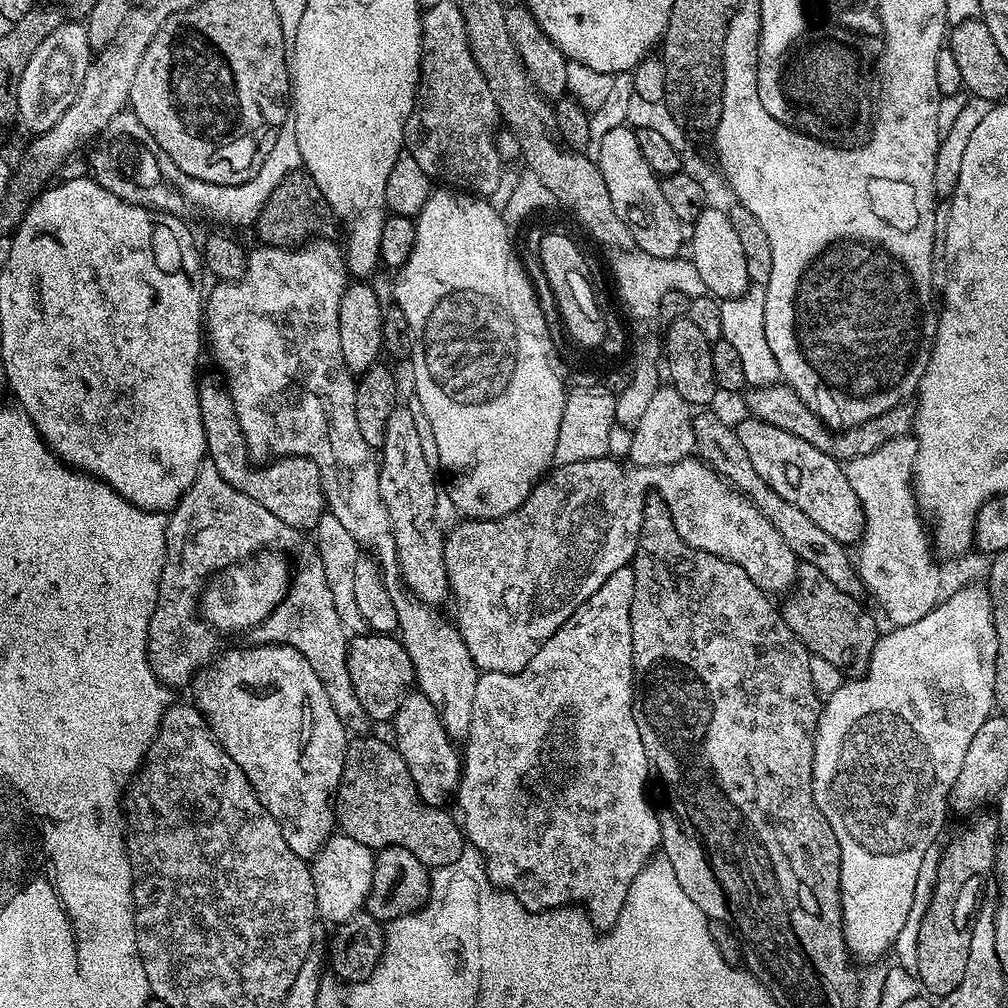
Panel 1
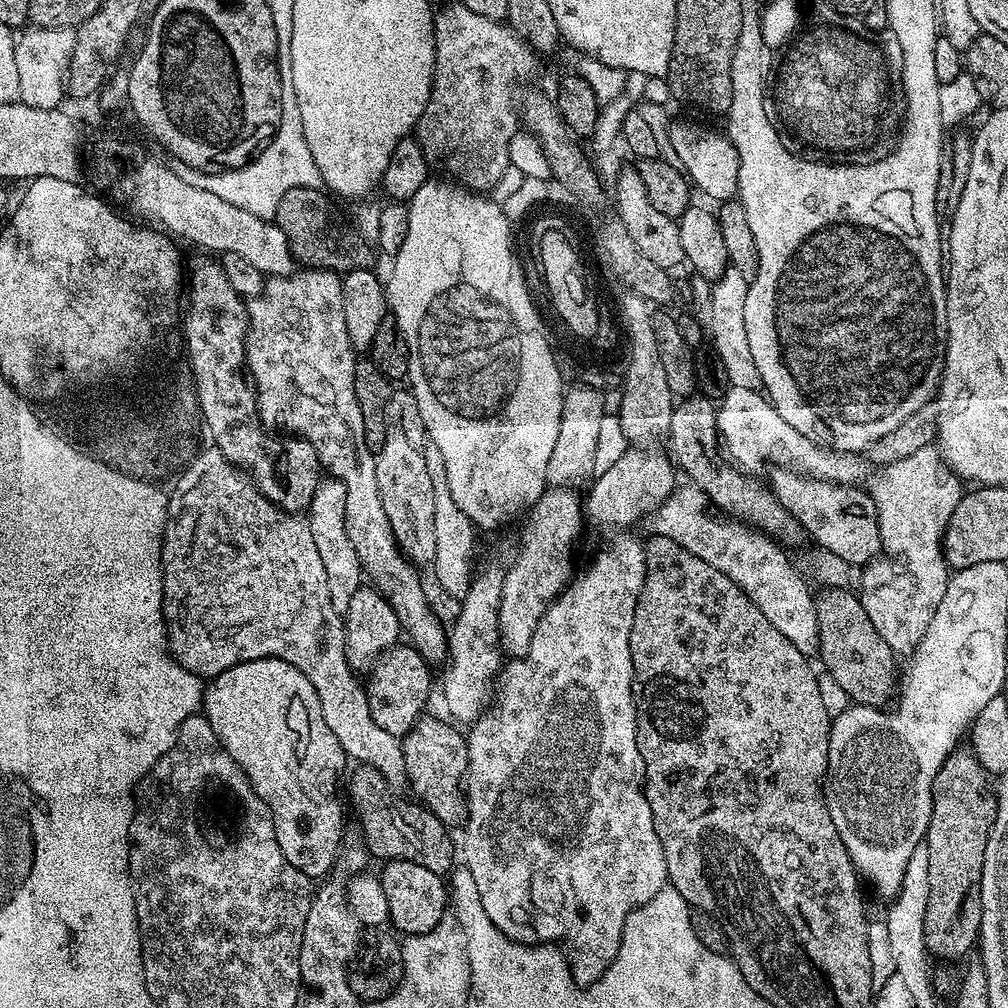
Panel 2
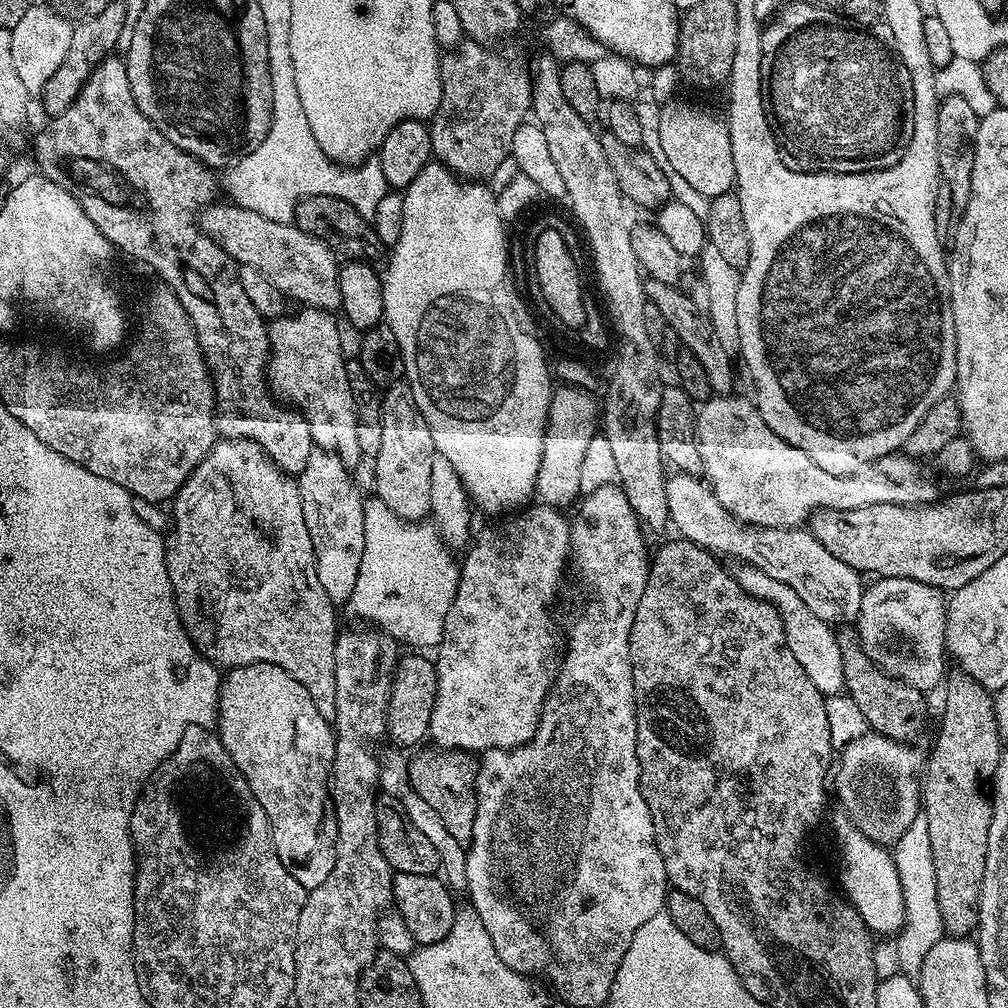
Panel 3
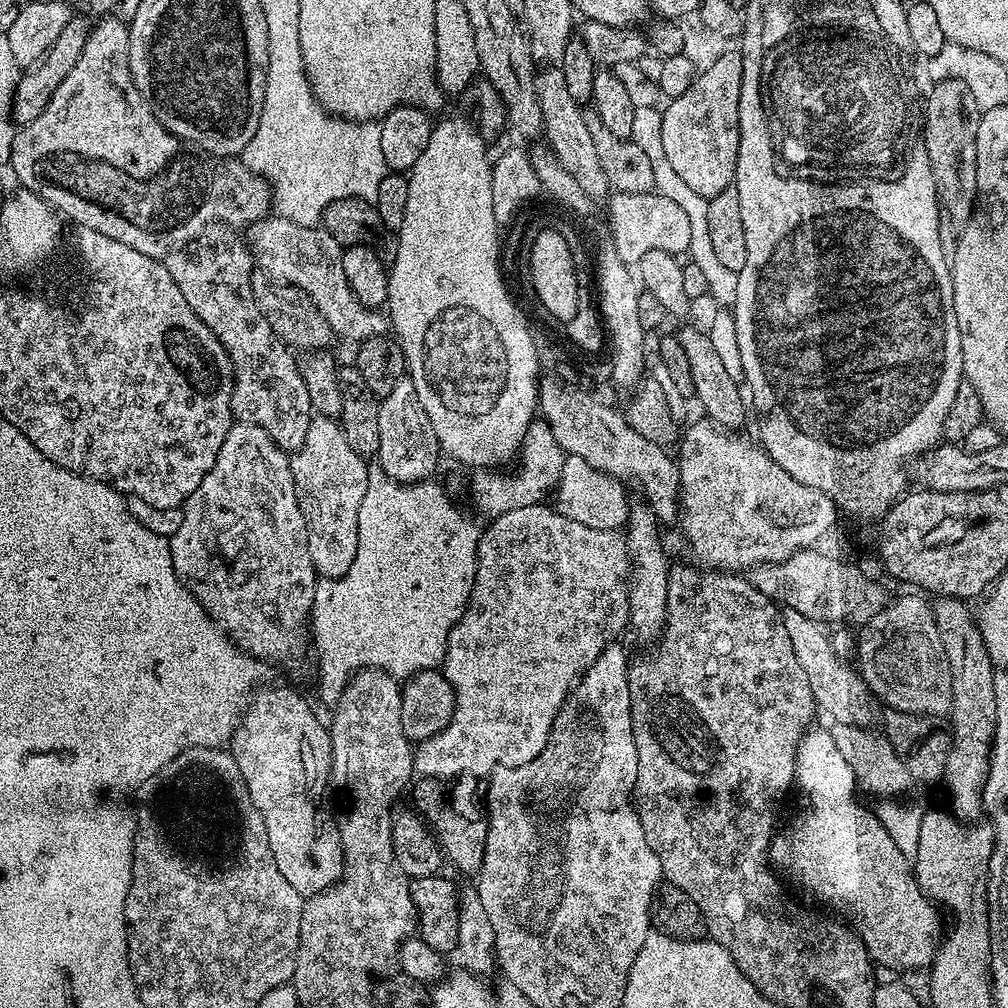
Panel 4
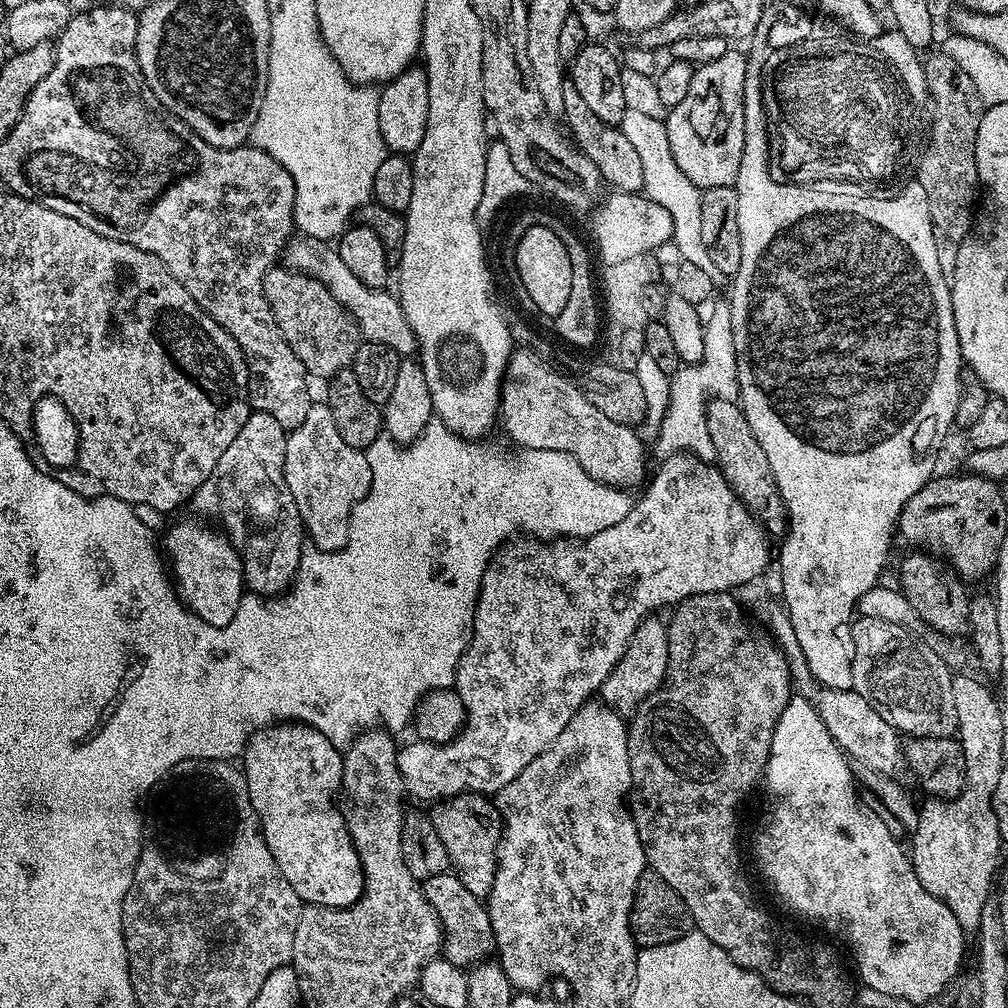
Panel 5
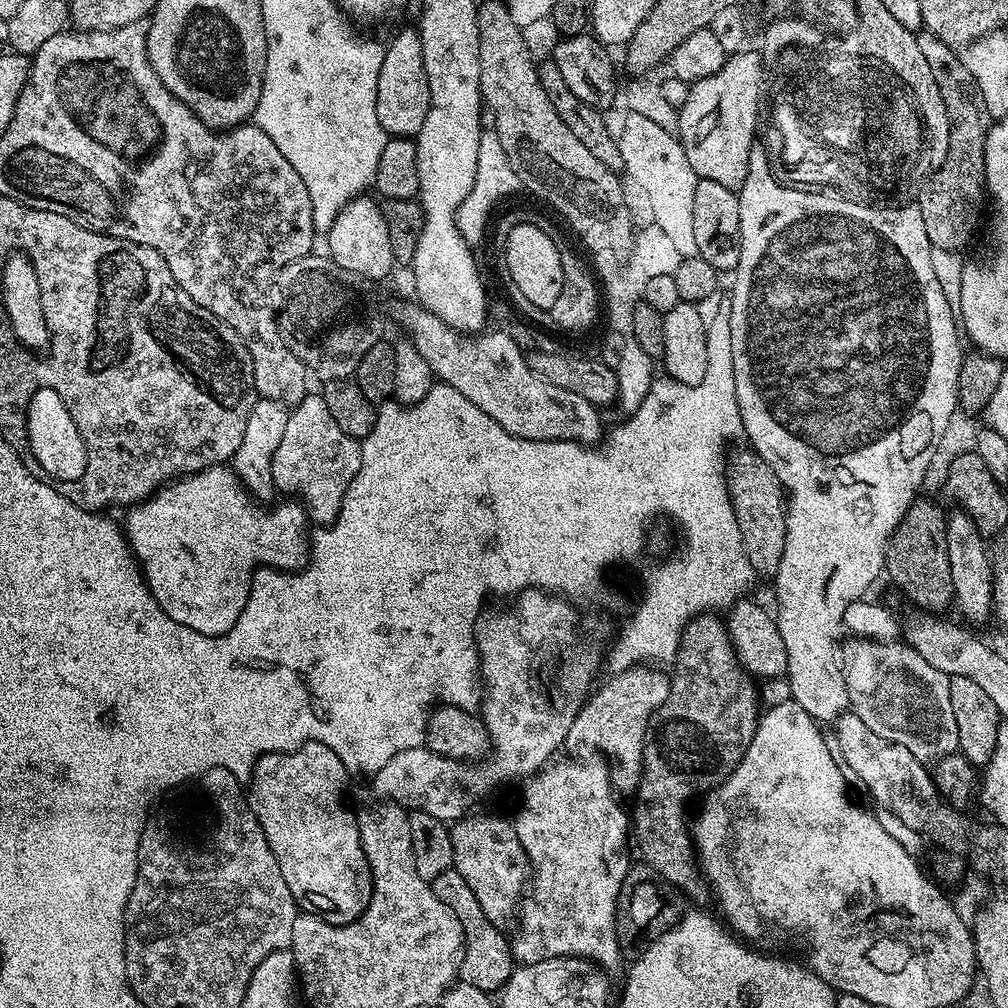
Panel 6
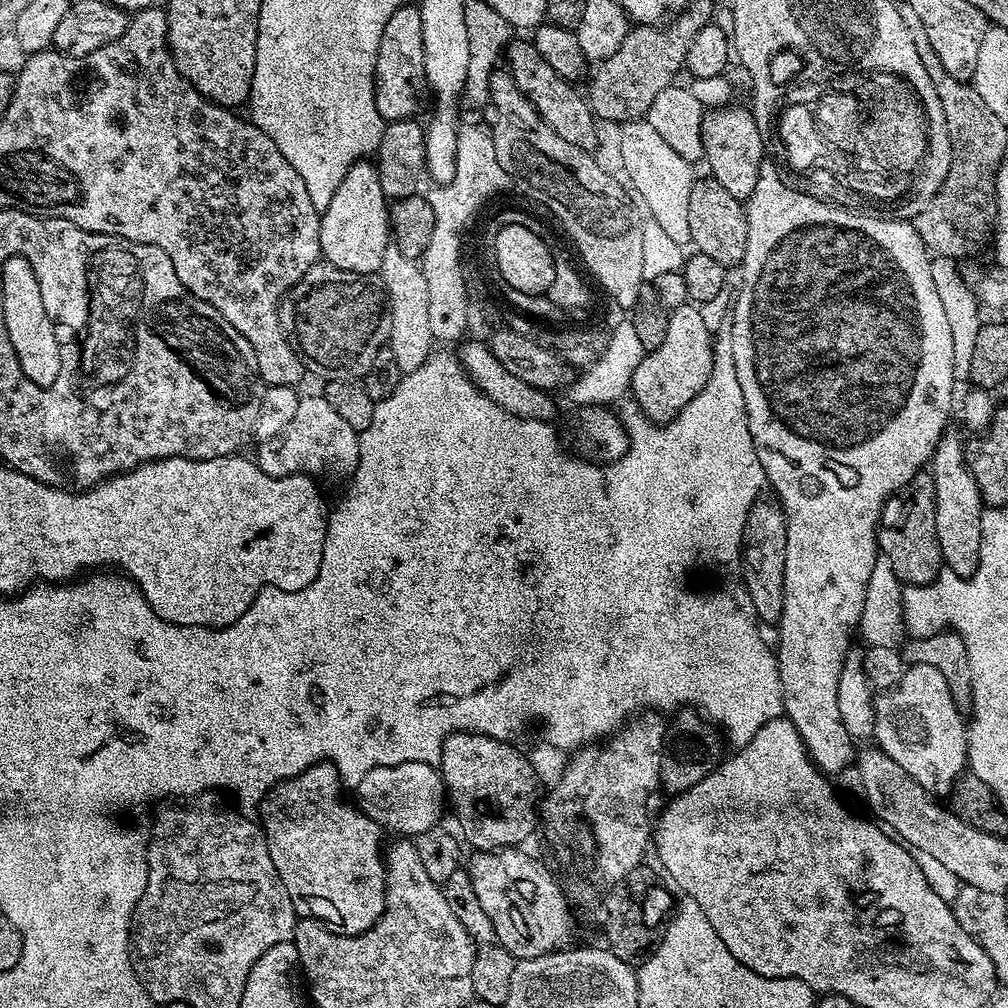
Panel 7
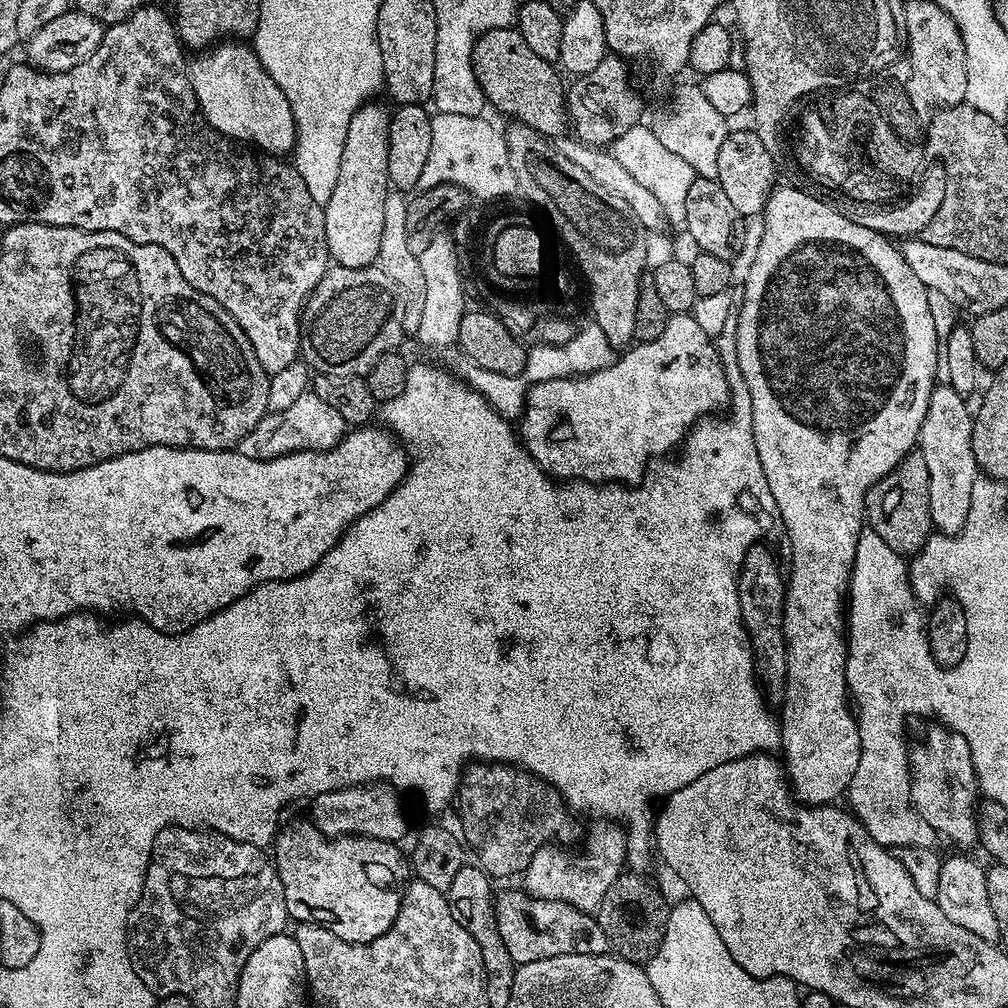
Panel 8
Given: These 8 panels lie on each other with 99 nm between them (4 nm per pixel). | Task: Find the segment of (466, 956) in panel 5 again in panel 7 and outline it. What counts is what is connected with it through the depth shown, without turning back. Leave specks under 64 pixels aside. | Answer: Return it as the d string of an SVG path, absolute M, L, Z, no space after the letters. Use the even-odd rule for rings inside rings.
M461 870L450 874L442 885L446 902L450 902L450 910L454 910L454 918L466 926L466 930L476 942L476 957L472 967L472 994L473 997L482 1002L490 1002L494 1006L503 1006L506 998L510 998L510 978L514 974L518 963L516 957L512 956L496 941L494 926L490 918L486 918L486 910L482 910L478 898L474 895L474 886L470 886L470 878L467 871Z

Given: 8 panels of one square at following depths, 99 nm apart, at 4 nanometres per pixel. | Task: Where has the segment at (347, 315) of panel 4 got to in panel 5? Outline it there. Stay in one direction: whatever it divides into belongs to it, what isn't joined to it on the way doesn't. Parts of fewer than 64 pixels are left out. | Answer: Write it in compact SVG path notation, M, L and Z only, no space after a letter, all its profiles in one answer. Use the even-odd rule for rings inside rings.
M303 234L297 235L288 241L282 260L287 267L322 282L330 290L330 294L334 294L336 301L355 318L365 341L392 347L401 358L411 357L417 351L416 335L414 330L410 330L410 322L406 322L406 314L399 299L393 293L391 296L384 288L371 288L358 282L358 278L354 278L354 273L346 267L346 262L342 262L339 251L331 243Z

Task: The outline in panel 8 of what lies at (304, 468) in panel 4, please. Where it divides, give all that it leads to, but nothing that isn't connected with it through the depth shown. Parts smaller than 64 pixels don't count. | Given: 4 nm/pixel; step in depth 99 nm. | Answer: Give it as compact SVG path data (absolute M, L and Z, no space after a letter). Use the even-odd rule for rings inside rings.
M309 390L290 406L286 406L286 410L268 412L263 416L258 426L254 426L254 430L250 430L250 434L240 440L238 450L246 458L273 460L291 452L325 452L338 446L345 434L346 425L342 414L338 414L330 402L318 398L316 392Z

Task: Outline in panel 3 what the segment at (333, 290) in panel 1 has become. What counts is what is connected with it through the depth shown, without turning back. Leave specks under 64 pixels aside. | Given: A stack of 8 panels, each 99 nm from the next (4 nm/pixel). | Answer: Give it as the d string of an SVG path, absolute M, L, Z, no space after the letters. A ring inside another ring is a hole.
M301 307L300 312L285 314L268 324L268 383L281 401L289 400L291 407L310 422L313 445L322 452L334 452L342 458L349 470L362 460L358 450L358 426L356 425L356 403L348 377L348 364L344 360L344 348L340 345L340 328L336 316L320 308Z

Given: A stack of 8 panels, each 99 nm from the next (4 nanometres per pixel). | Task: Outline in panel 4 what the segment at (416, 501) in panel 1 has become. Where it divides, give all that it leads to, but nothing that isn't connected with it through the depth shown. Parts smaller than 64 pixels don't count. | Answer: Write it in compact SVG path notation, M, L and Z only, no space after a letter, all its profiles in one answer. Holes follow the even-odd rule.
M410 378L398 380L390 394L380 400L378 410L378 463L380 469L392 480L400 484L418 484L429 479L436 468L436 459L442 456L438 438L434 434L434 426L430 426L430 418L426 418L426 410L422 410L422 402L418 402L418 394L414 390L414 382Z

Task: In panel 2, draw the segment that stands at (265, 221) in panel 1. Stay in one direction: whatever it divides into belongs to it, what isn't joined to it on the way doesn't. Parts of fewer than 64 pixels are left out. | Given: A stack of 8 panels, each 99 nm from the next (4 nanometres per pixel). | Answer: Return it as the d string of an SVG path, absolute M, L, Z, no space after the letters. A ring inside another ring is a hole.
M292 188L284 195L282 202L278 202L274 222L282 234L286 234L295 259L299 263L301 260L301 265L326 268L337 274L363 268L375 269L377 249L366 246L352 224L344 224L343 214L327 198L320 188Z

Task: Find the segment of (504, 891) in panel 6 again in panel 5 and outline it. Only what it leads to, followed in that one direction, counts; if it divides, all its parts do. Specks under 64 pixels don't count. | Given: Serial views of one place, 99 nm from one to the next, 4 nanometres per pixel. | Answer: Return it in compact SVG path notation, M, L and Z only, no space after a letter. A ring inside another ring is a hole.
M461 794L433 803L430 809L434 831L438 833L438 838L442 838L442 846L446 846L452 875L458 878L458 882L462 882L462 886L466 886L466 890L470 890L470 894L481 898L486 898L494 886L496 851L502 839L502 825L495 815L487 816L490 804L484 800L487 799L480 794Z

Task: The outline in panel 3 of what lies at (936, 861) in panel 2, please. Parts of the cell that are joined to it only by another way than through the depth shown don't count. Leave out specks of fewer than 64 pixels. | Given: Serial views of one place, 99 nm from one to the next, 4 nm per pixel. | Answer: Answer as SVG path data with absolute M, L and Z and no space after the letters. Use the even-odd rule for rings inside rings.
M963 674L949 679L948 693L944 696L944 713L940 716L940 733L933 742L933 752L926 756L922 777L922 813L929 822L930 849L933 850L937 879L938 909L945 933L964 938L977 931L979 922L980 891L986 867L987 839L992 816L989 784L998 766L1002 741L994 722L993 693Z

